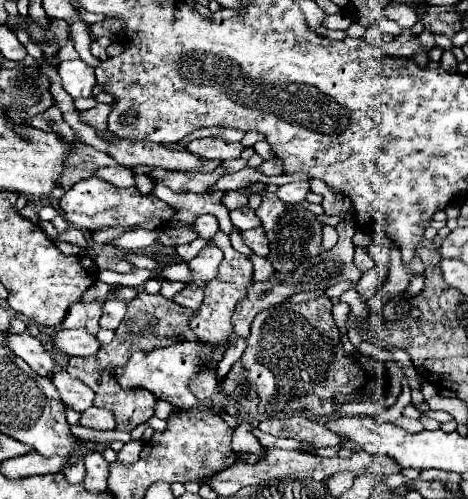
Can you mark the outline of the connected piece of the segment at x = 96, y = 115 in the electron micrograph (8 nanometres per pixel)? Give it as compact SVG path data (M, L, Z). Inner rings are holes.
M98 103L94 109L88 109L88 111L80 111L80 119L96 129L102 129L106 131L106 119L108 119L108 113L110 113L110 105L104 105L104 103Z

